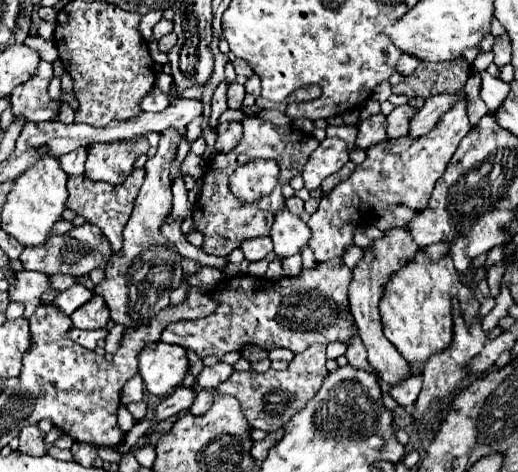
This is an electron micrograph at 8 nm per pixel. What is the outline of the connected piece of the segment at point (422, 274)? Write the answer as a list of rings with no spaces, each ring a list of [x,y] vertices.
[[[420,249],[410,263],[396,271],[380,299],[380,317],[386,339],[412,365],[424,365],[428,357],[452,343],[452,297],[460,299],[462,315],[468,323],[478,315],[478,301],[472,291],[460,281],[452,259],[446,255],[440,261],[430,261]]]

